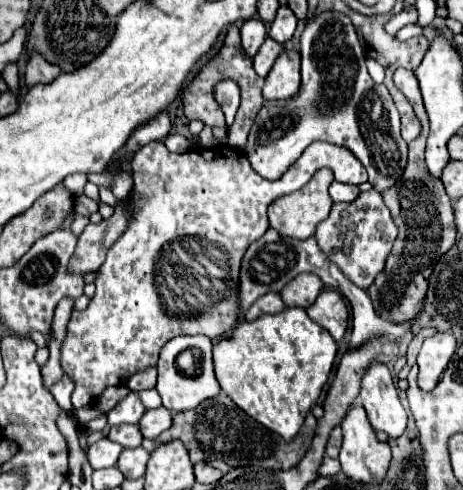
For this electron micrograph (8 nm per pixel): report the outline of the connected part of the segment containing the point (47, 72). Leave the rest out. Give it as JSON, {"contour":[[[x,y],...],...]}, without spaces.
{"contour":[[[34,53],[28,67],[26,67],[26,85],[38,85],[38,83],[52,83],[60,75],[60,69],[56,65],[50,65],[42,55]]]}

